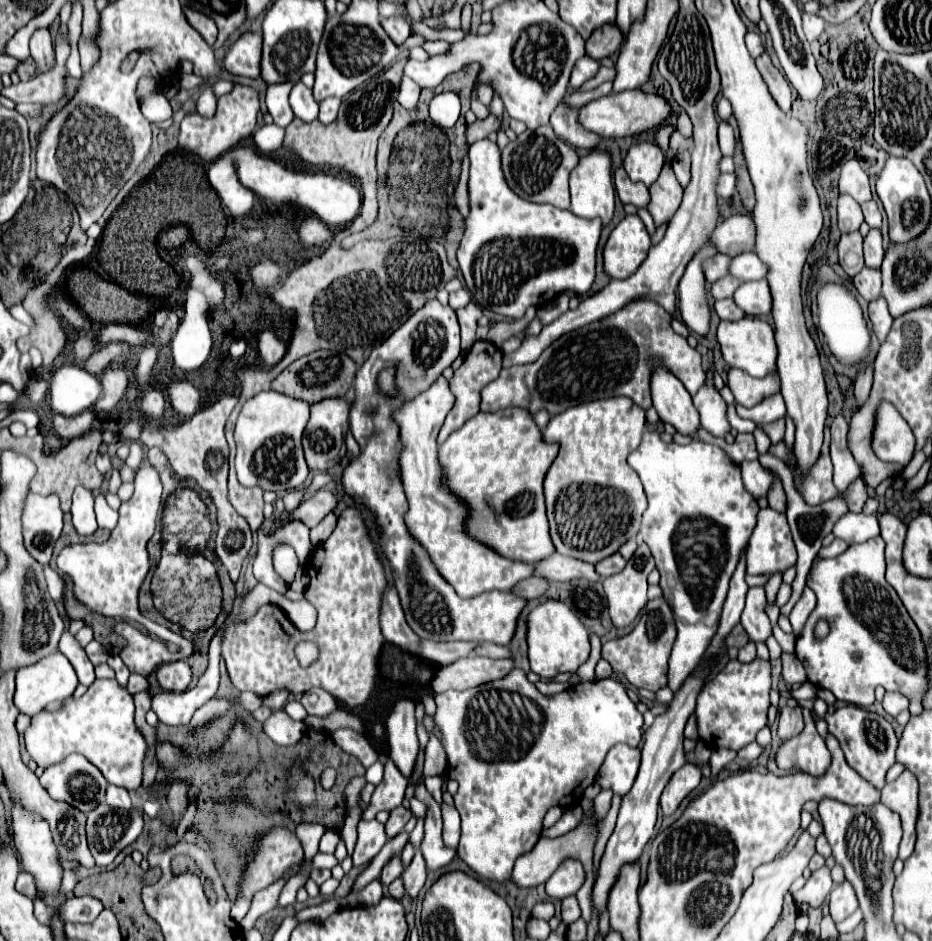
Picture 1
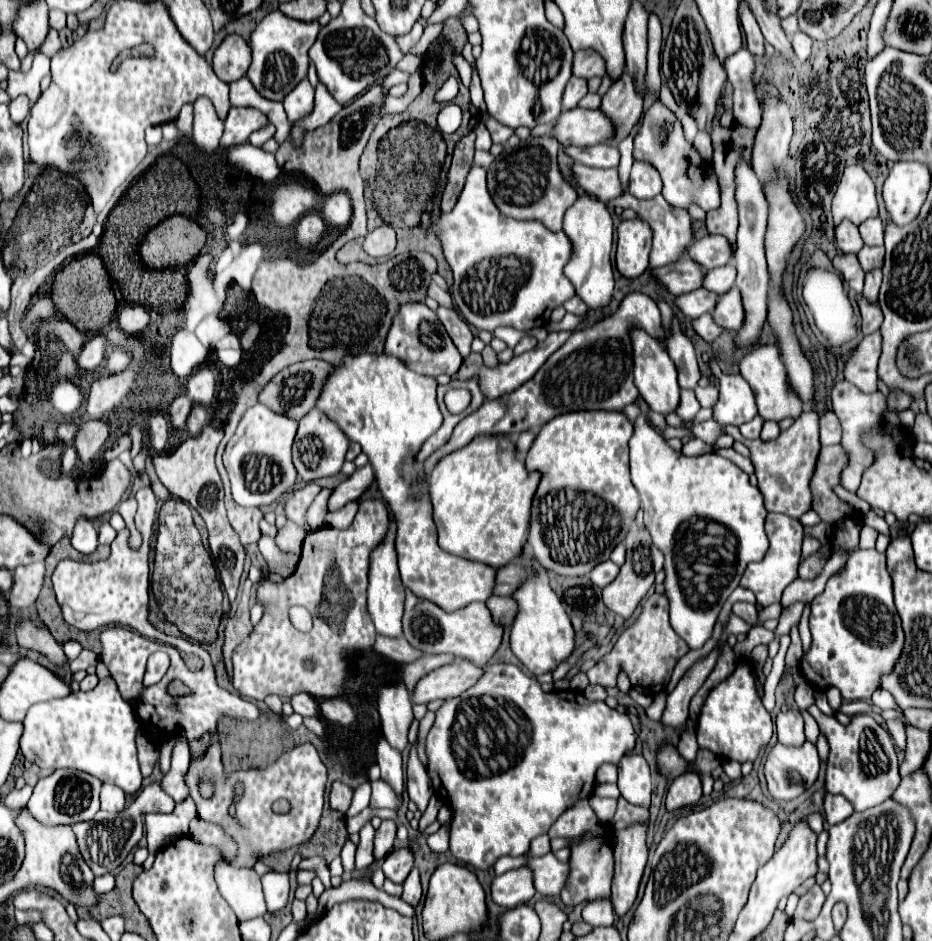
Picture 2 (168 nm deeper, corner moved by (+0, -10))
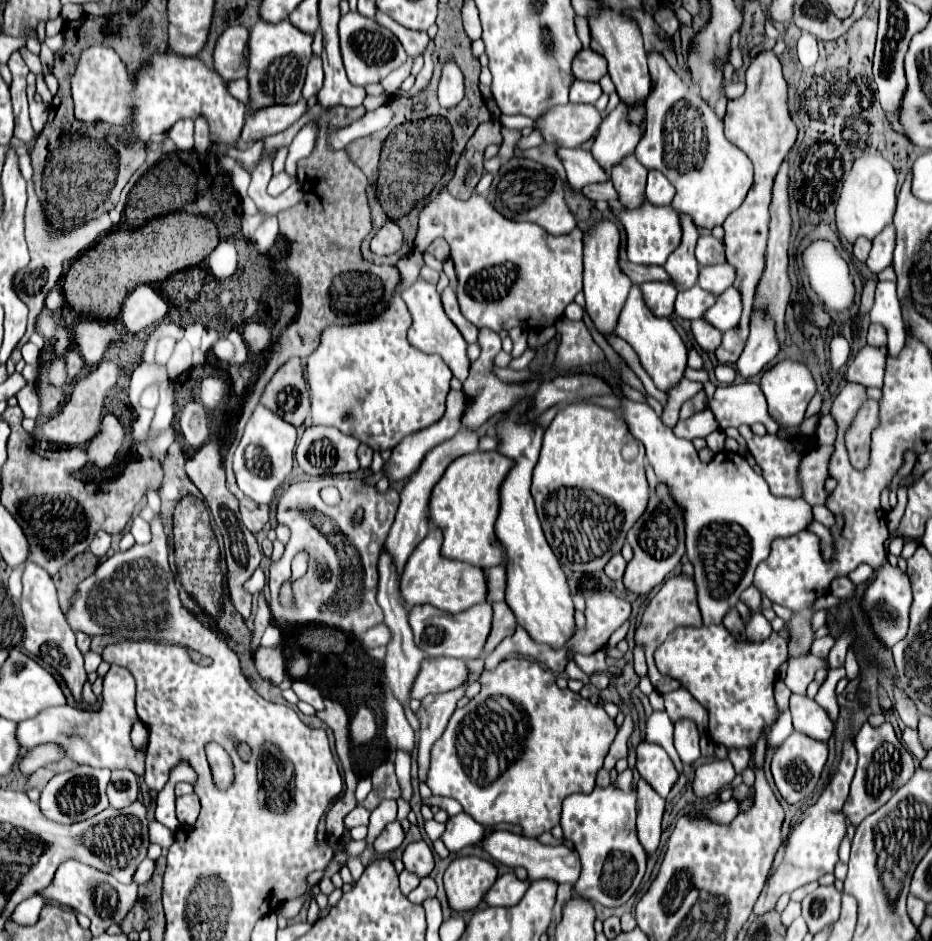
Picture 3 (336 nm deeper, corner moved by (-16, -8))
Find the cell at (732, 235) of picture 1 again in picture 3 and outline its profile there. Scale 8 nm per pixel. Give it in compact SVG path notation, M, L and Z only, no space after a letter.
M700 236L698 244L696 244L696 258L698 258L700 266L726 262L724 242L718 240L718 238L714 238L714 236Z

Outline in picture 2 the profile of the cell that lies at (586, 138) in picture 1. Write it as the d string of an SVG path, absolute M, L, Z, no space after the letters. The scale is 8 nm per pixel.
M598 144L588 148L570 146L564 150L572 160L592 168L618 168L618 162L620 162L620 152L614 144Z

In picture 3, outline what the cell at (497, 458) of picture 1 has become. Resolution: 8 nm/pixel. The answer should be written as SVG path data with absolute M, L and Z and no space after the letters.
M470 452L456 458L432 490L430 522L444 534L442 556L462 560L480 568L504 564L506 550L498 546L494 524L500 512L500 486L512 470L514 460L500 452Z

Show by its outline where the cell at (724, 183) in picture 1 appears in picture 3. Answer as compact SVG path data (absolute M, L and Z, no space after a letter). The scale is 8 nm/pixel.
M648 52L652 90L648 94L648 128L636 146L636 158L648 170L660 170L676 188L672 208L690 214L700 228L722 224L746 198L754 170L748 156L730 144L714 110L700 100L694 88L686 88L660 52Z

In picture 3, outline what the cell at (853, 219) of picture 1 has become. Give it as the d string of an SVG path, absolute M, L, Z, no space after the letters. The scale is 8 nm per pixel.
M860 236L856 242L854 242L854 258L860 260L860 262L866 262L868 254L870 254L870 248L872 248L872 242L864 236Z

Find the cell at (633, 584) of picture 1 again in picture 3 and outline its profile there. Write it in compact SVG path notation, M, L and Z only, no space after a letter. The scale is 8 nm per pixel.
M658 484L656 492L652 492L648 510L644 512L640 522L636 522L636 526L632 526L632 530L628 532L628 542L634 550L634 558L628 562L624 586L636 596L646 596L652 588L660 586L670 576L670 572L684 556L684 520L680 518L680 506L676 506L672 498L668 498L666 486Z

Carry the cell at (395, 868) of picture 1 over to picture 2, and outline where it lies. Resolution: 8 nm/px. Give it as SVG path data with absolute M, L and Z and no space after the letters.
M398 848L386 856L382 870L384 870L386 878L390 878L396 884L402 884L406 880L406 876L410 874L412 866L414 866L412 850L410 848Z

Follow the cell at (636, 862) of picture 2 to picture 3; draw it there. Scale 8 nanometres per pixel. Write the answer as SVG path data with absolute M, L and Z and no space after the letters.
M638 782L638 840L644 846L646 854L654 854L660 844L660 834L663 830L662 818L664 814L664 800L644 782Z

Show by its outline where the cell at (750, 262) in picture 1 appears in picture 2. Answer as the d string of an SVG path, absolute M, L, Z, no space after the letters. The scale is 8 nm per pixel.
M726 264L720 268L706 270L704 288L712 290L716 294L724 294L734 286L734 280L736 280L736 268L734 268L734 264Z

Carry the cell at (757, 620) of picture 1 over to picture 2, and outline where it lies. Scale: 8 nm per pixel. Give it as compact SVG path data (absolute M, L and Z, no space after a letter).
M736 602L736 604L732 606L732 614L736 614L736 616L748 620L750 624L754 624L754 622L756 622L756 616L758 616L758 610L756 610L756 606L750 604L750 602Z

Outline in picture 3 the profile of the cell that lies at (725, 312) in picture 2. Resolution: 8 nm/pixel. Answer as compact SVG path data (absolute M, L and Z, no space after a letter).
M732 286L718 296L716 304L708 310L708 314L704 314L704 320L712 322L712 326L726 332L740 324L740 316L742 316L742 294Z

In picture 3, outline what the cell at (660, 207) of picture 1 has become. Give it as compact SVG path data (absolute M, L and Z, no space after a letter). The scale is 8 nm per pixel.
M680 212L678 216L680 216L680 226L682 226L682 242L680 242L678 250L670 254L664 268L668 270L670 278L674 278L678 290L686 290L698 282L700 264L696 262L694 248L696 248L700 234L698 234L698 226L694 224L694 220L688 214Z

